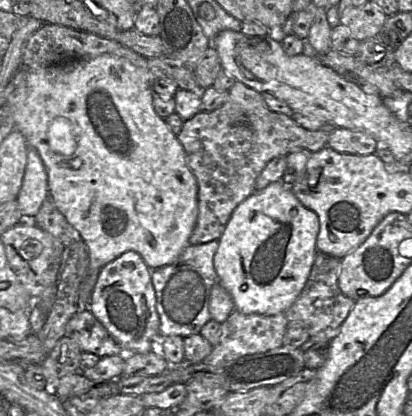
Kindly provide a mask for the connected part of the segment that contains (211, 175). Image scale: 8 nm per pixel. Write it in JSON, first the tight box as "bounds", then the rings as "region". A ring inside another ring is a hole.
{"bounds":[177,80,329,245],"region":[[[236,80],[226,103],[186,120],[177,138],[198,184],[198,217],[189,237],[189,245],[196,245],[220,239],[233,211],[255,191],[255,181],[271,159],[300,150],[316,152],[327,146],[329,132],[306,129],[291,116],[270,110],[262,93]]]}

